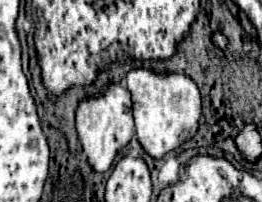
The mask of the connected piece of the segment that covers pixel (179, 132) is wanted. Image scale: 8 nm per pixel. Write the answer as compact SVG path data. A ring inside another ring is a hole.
M146 68L130 70L126 86L132 94L136 138L144 152L156 160L188 142L198 132L202 100L198 86L184 74L156 74Z

